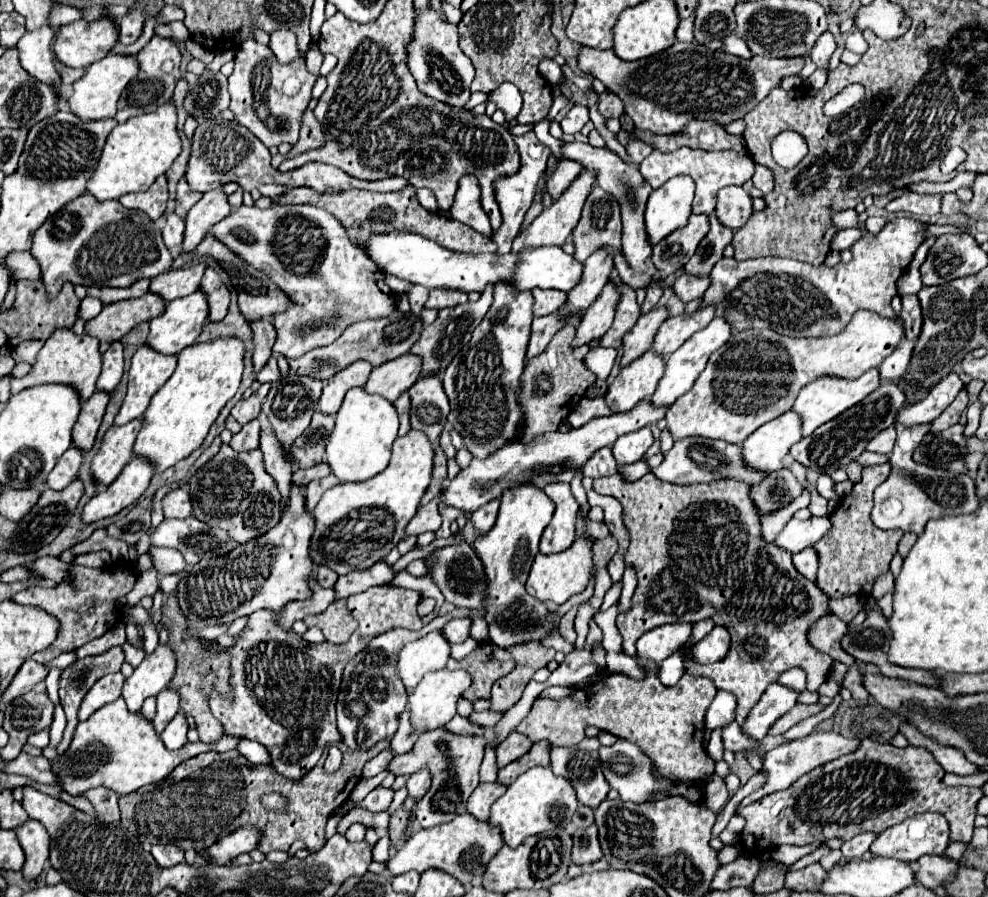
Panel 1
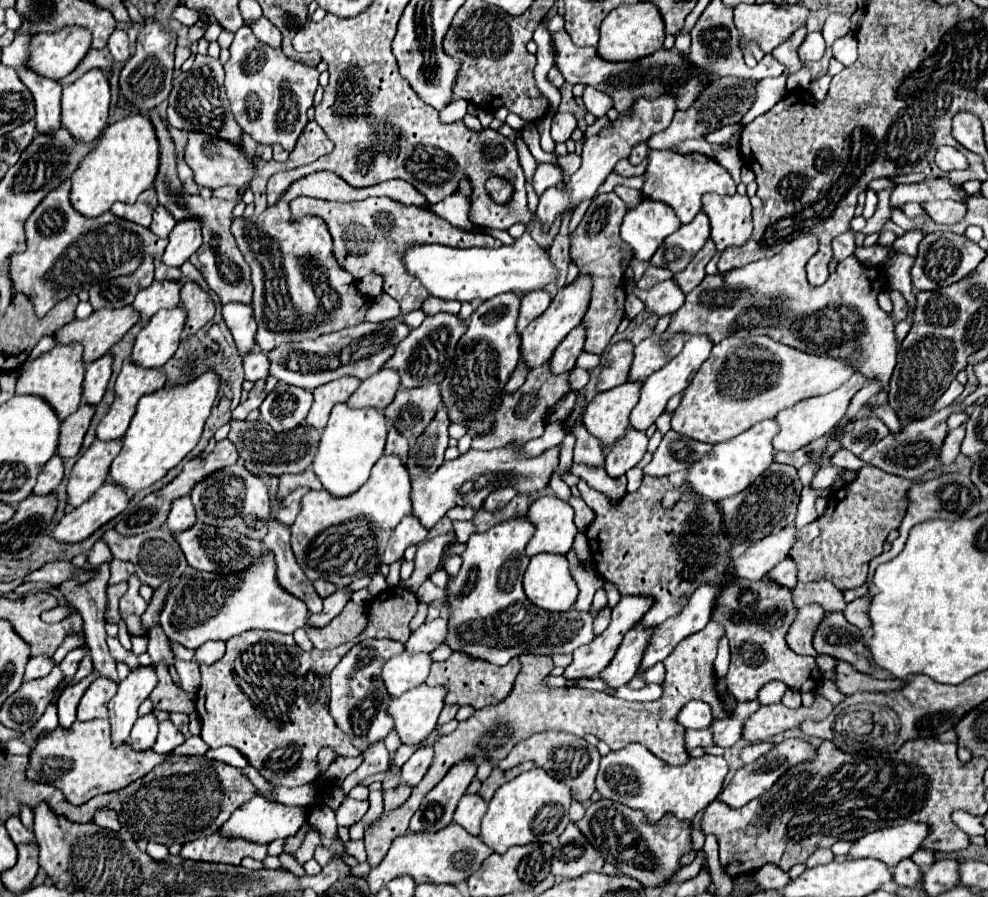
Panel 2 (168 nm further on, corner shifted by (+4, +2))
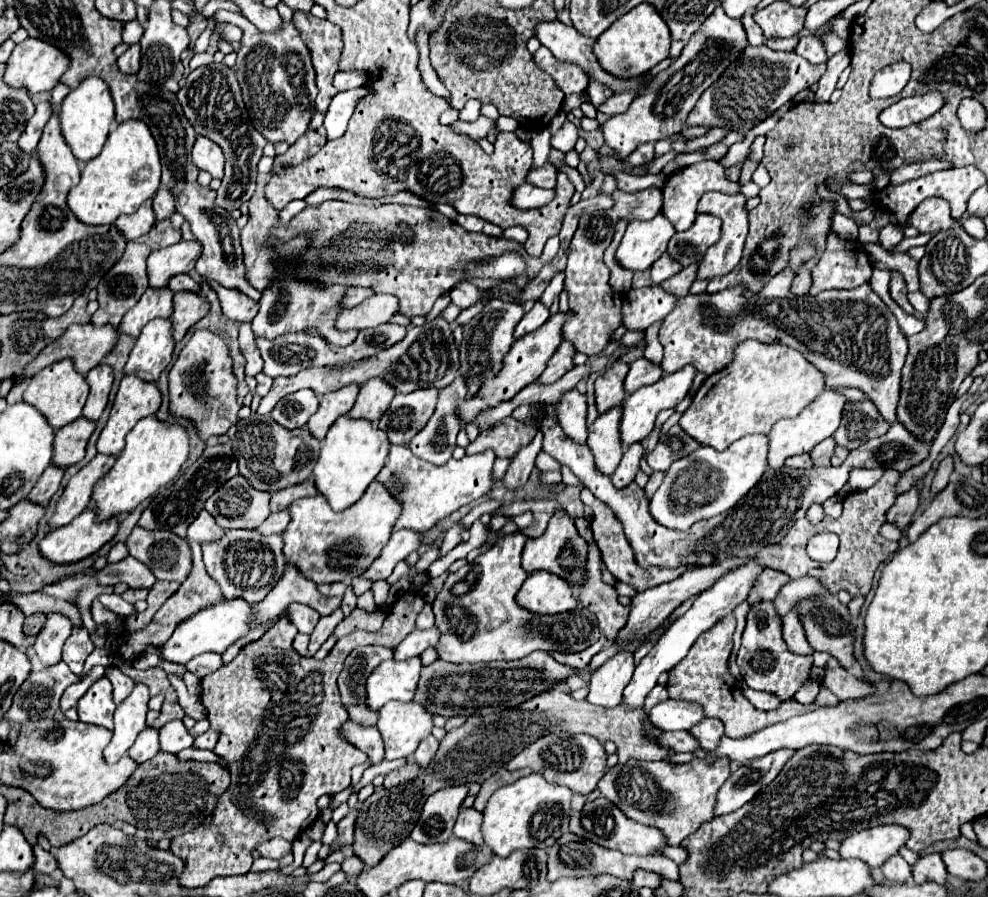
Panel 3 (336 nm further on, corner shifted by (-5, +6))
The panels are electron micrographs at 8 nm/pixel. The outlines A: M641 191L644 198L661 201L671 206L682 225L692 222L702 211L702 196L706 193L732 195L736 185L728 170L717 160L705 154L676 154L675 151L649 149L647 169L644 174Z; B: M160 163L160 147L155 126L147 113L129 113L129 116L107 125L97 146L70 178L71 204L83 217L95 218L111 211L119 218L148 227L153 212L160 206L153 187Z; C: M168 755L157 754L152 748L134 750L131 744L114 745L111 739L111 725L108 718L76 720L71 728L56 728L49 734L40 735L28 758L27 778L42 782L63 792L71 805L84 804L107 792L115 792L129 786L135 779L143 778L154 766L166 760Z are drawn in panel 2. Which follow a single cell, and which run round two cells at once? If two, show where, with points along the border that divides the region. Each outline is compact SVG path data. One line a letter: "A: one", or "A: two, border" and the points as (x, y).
A: one
B: two, border (152, 187), (145, 189), (132, 203), (116, 201), (110, 210)
C: one

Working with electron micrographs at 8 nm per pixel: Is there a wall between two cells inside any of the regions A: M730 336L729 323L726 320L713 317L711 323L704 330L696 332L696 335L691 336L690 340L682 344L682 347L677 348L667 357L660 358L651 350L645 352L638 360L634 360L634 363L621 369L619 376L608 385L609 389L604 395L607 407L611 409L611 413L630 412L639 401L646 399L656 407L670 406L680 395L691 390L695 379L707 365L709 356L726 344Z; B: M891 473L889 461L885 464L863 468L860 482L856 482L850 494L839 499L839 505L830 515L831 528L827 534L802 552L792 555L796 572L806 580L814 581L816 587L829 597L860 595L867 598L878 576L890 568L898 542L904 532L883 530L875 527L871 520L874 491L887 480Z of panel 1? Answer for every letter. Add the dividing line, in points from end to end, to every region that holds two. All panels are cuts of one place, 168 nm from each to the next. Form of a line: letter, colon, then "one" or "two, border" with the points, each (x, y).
A: two, border (665, 358), (663, 373), (658, 380), (654, 392), (647, 398)
B: two, border (813, 547), (817, 559), (814, 581)

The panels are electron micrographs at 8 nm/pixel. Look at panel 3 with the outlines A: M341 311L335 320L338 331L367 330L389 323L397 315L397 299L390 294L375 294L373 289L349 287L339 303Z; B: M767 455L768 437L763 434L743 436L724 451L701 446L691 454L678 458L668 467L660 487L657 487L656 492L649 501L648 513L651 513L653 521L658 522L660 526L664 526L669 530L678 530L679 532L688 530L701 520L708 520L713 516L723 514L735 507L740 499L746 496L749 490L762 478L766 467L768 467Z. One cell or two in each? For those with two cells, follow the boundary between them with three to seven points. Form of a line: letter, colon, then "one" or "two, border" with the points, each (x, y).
A: two, border (374, 293), (351, 307), (342, 308)
B: one

